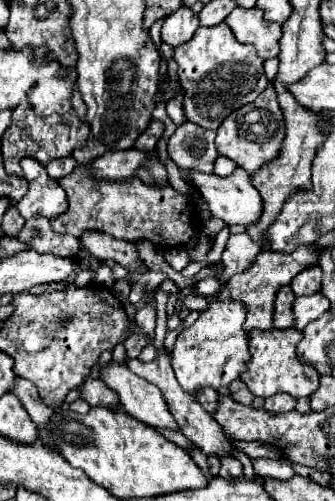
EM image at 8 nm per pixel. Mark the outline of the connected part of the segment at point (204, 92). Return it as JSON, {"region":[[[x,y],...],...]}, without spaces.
{"region":[[[225,22],[209,28],[201,26],[189,42],[175,48],[173,58],[179,66],[177,74],[185,90],[185,116],[189,122],[209,130],[217,130],[231,112],[255,102],[269,84],[255,48],[251,44],[239,44]]]}

